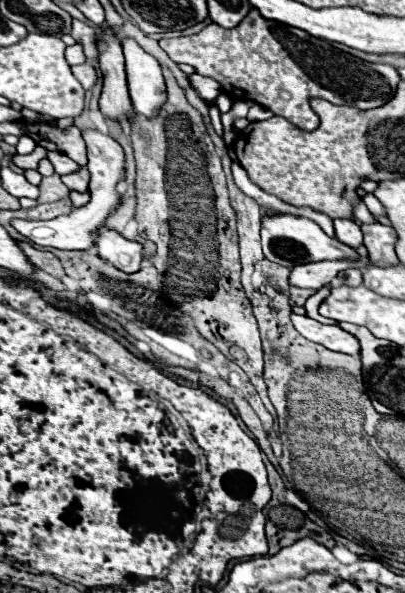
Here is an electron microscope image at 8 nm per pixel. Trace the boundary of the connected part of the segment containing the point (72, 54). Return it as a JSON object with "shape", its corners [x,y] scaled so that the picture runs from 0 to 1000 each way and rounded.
{"shape":[[[175,76],[160,83],[160,99],[170,103],[170,110],[200,110],[210,106],[210,93],[205,83],[195,76]]]}

